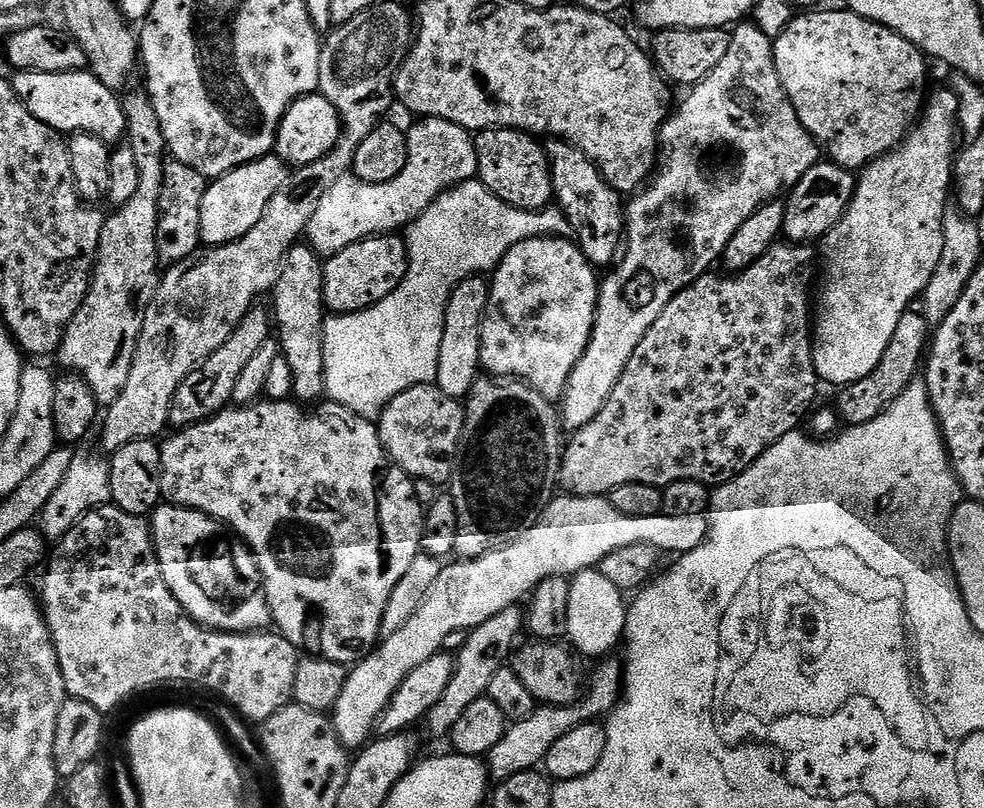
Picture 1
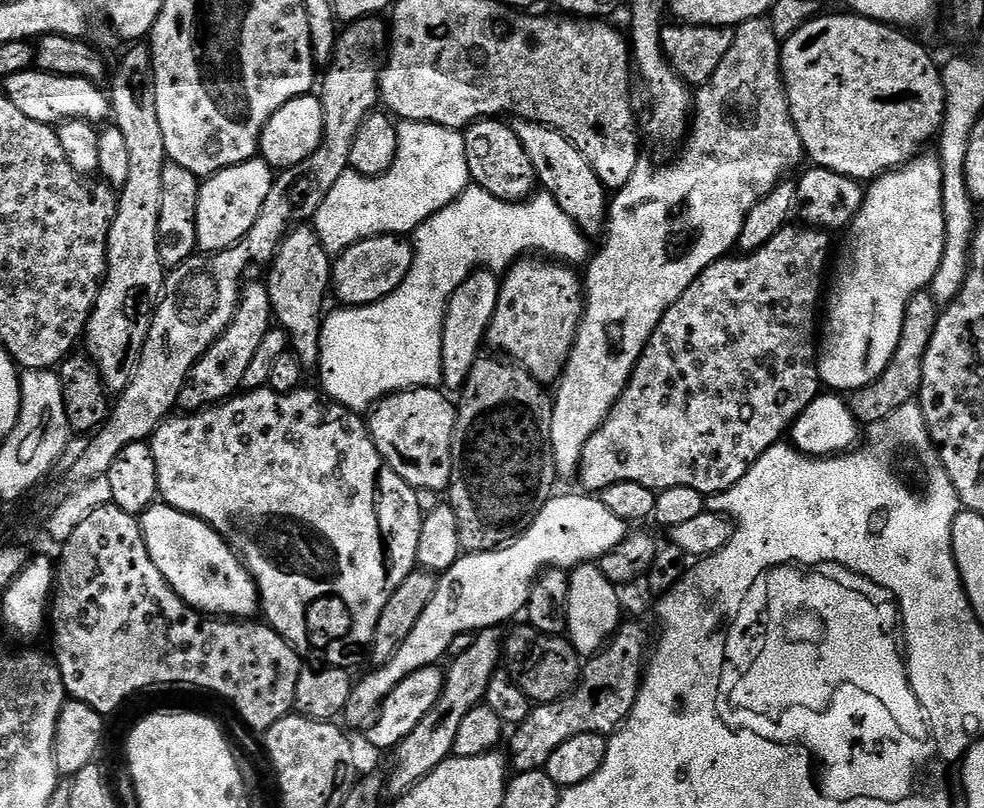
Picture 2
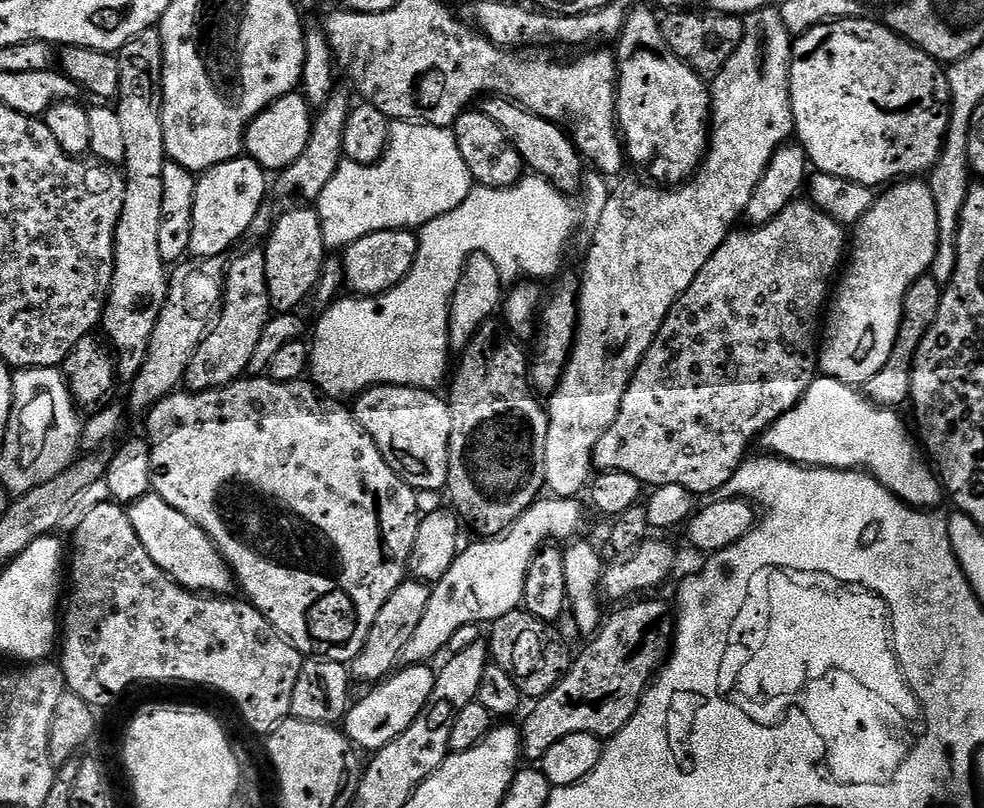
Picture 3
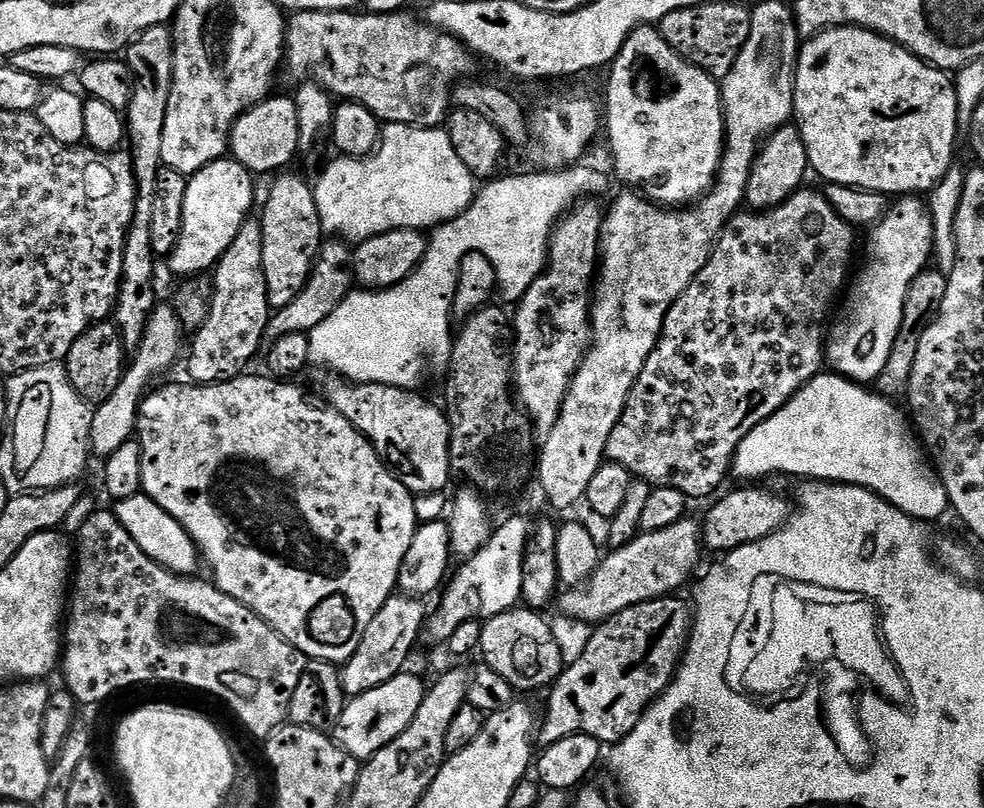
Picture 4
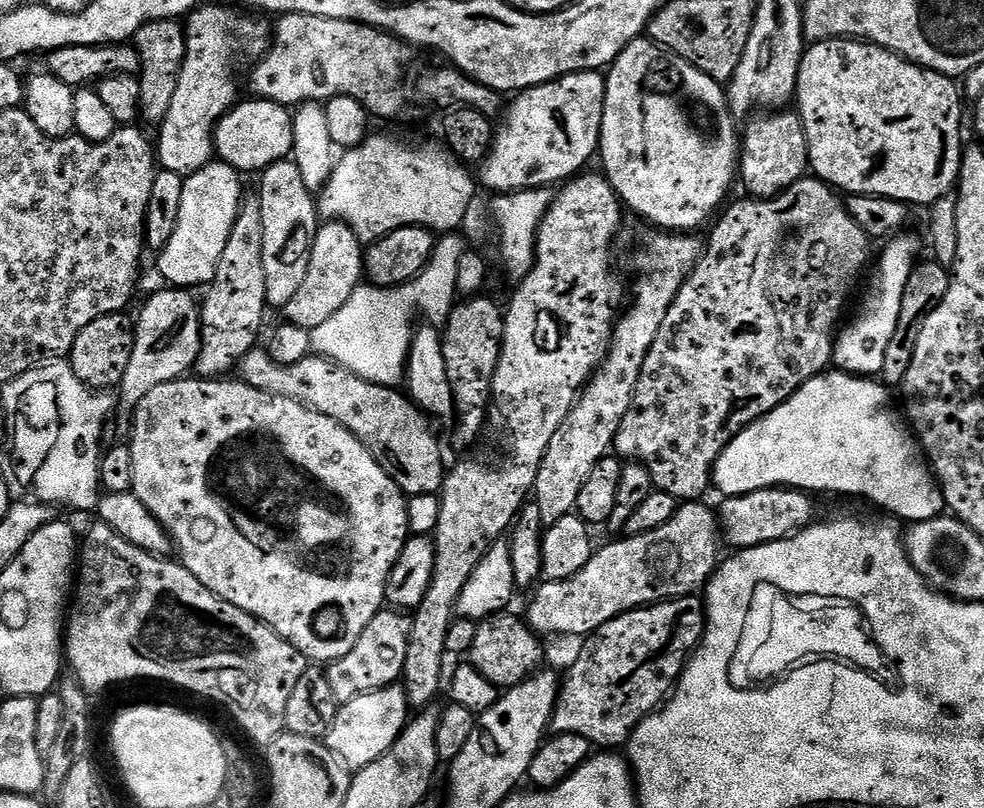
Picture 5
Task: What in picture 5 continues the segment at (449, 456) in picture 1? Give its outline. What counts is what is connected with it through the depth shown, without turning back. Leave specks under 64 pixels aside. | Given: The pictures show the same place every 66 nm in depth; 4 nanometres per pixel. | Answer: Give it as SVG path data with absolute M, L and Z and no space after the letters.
M253 350L247 352L240 361L238 376L245 384L272 394L294 398L305 404L307 408L318 410L326 414L326 418L334 418L334 422L346 426L346 430L350 430L350 434L357 436L366 446L366 450L374 454L382 470L386 470L386 474L394 478L394 482L404 492L405 497L436 494L443 488L446 464L444 468L444 456L440 453L440 440L436 437L435 430L428 425L429 417L421 412L403 391L386 384L375 384L364 380L349 368L343 368L340 364L315 354L302 358L302 362L294 362L294 366L282 366L274 362L274 358L270 358L266 350Z

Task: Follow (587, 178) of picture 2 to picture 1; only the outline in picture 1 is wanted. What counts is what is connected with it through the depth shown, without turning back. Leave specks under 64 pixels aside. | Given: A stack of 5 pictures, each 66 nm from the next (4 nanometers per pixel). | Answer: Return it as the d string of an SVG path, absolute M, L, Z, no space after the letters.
M549 139L546 144L546 155L548 157L548 167L552 170L552 194L555 203L560 211L564 213L564 217L568 219L569 229L574 233L574 236L576 232L577 238L575 237L575 239L578 241L580 251L594 266L608 263L608 265L611 265L621 251L622 233L625 231L624 217L626 212L622 207L621 193L610 187L607 180L604 179L604 175L596 169L595 164L586 158L586 154L580 152L568 141Z

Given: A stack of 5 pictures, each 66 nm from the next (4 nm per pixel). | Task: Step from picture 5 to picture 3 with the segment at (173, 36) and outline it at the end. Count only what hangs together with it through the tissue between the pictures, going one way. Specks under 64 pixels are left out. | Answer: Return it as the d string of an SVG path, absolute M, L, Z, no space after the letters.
M147 28L142 30L142 34L130 38L130 42L120 48L116 61L120 94L114 107L126 141L126 158L122 165L124 201L116 227L116 265L112 288L104 304L102 329L114 357L117 377L121 381L131 382L142 370L148 343L168 293L166 265L158 254L158 222L162 220L162 170L168 154L162 130L164 55L159 31Z

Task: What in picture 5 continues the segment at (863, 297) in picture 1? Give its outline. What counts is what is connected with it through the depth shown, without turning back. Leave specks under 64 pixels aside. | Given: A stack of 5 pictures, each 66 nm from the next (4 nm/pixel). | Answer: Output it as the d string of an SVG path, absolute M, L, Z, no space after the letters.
M897 234L885 243L888 245L880 252L880 261L877 262L876 273L868 284L868 293L860 304L860 313L839 329L838 339L834 344L834 364L839 371L872 378L882 370L886 346L890 346L890 338L894 338L894 329L898 326L902 294L906 294L906 282L910 282L910 274L918 263L916 255L920 252L919 238L904 235Z

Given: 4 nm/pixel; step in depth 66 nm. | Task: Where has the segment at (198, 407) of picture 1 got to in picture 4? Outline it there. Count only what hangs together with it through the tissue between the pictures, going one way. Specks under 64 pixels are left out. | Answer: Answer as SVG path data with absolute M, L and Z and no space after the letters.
M250 218L247 222L242 226L242 230L238 230L238 238L234 238L234 242L230 242L230 246L226 250L226 254L222 254L222 258L217 262L214 269L214 277L216 276L216 281L211 281L211 296L210 303L208 306L208 317L204 319L204 325L201 328L195 329L193 338L190 340L190 347L186 352L186 360L188 356L188 376L187 379L194 384L220 384L223 380L232 380L236 376L241 375L245 371L244 368L248 363L251 362L252 359L256 356L256 351L259 348L262 348L264 344L264 331L266 330L266 326L268 325L268 318L270 315L270 309L268 306L268 295L266 294L266 274L262 270L262 230L260 229L260 221L256 218Z

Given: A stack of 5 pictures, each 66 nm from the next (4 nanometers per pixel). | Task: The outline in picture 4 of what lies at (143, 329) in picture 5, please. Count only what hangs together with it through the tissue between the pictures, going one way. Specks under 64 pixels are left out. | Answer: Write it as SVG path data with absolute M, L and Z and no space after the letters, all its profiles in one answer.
M161 303L150 313L144 337L140 339L139 348L135 349L133 358L124 369L122 382L114 389L114 394L106 398L106 402L99 405L92 415L92 447L93 457L107 458L114 454L114 450L121 448L127 440L136 436L136 415L140 413L140 402L153 387L152 379L160 376L176 359L181 359L182 349L186 344L186 329L180 323L175 307L171 303Z

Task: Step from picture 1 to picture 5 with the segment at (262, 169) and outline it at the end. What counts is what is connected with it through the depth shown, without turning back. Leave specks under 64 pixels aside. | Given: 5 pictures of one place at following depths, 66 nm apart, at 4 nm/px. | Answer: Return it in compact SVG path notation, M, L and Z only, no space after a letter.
M223 162L207 164L185 179L178 226L174 226L170 242L158 256L160 272L171 287L196 290L199 284L207 286L212 283L222 250L226 250L226 242L230 242L230 230L234 230L234 222L246 195L240 180L241 173Z

